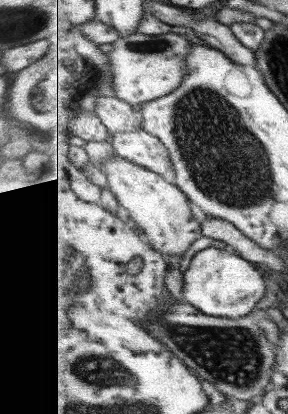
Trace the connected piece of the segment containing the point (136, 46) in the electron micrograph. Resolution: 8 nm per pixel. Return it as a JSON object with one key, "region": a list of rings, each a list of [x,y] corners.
{"region":[[[135,33],[120,37],[108,52],[113,75],[113,88],[117,98],[129,104],[142,104],[171,94],[186,74],[186,58],[194,44],[176,33],[167,34]]]}

